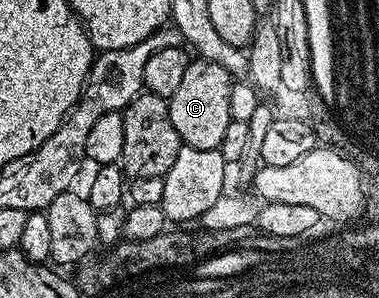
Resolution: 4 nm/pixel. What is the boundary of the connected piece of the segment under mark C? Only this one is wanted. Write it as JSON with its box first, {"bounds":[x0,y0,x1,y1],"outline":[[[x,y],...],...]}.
{"bounds":[168,60,234,149],"outline":[[[190,60],[179,87],[168,97],[171,127],[180,135],[184,144],[200,149],[220,149],[223,135],[227,135],[231,115],[231,87],[234,78],[215,61]]]}

